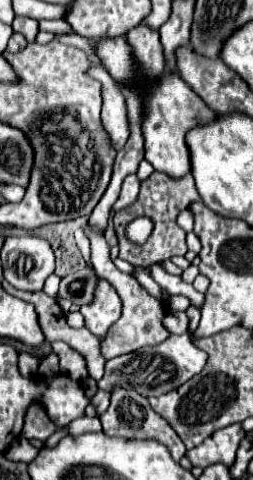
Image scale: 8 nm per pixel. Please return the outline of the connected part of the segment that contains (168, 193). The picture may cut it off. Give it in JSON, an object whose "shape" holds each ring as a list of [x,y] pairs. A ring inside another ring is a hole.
{"shape":[[[153,171],[149,175],[149,179],[141,181],[139,199],[131,207],[115,213],[115,217],[113,217],[117,239],[119,239],[119,257],[137,265],[137,267],[149,267],[153,263],[161,263],[165,259],[171,259],[173,255],[185,255],[185,251],[187,251],[185,231],[175,223],[175,219],[193,201],[199,201],[199,193],[197,193],[197,187],[195,187],[195,181],[191,175],[185,175],[181,179],[171,179],[165,173]],[[139,215],[147,215],[155,221],[155,237],[151,237],[151,241],[147,241],[145,245],[137,247],[137,245],[127,243],[127,239],[123,237],[123,229],[131,219],[135,219]]]}

